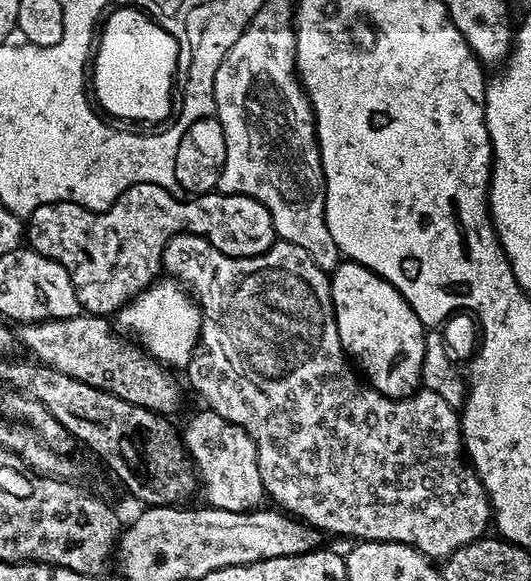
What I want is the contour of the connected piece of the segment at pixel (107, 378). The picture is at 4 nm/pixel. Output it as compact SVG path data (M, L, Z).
M84 312L73 318L25 324L19 330L20 345L22 342L40 365L75 376L75 380L90 382L95 388L111 392L136 406L173 416L181 406L181 386L173 375L176 373L155 361L140 345L124 342L120 336L108 317Z

